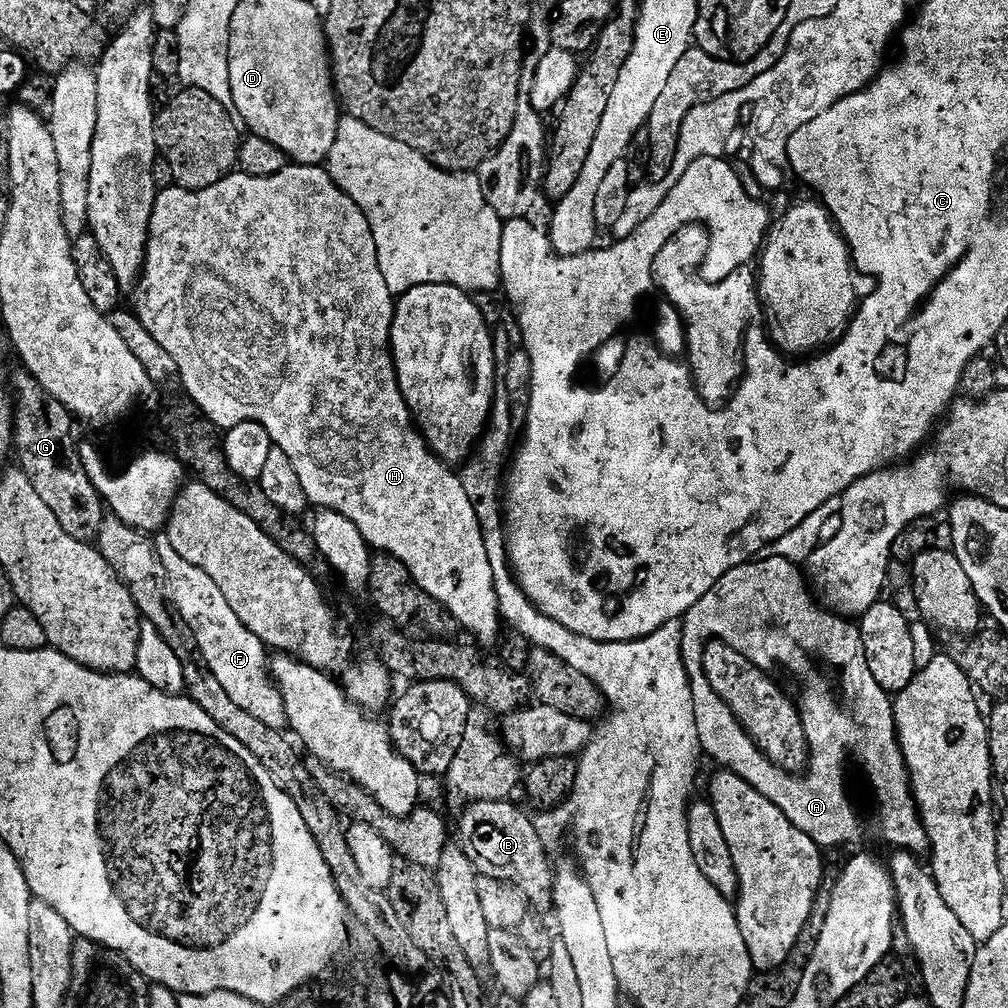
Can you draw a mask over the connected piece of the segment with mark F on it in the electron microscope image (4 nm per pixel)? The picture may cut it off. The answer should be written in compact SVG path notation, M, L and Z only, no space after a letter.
M166 534L157 535L154 543L158 550L158 558L162 558L162 566L166 566L172 605L182 614L186 626L190 626L190 630L194 630L194 638L198 638L198 646L202 646L202 658L206 658L206 666L210 666L210 670L214 670L214 678L218 678L218 682L222 682L226 694L230 694L232 701L238 706L242 706L242 710L246 710L246 714L258 718L261 722L266 722L266 726L271 728L287 729L288 715L284 705L284 695L270 675L270 656L266 651L265 644L238 620L238 616L234 614L233 610L230 610L225 595L218 590L217 583L210 578L210 575L198 569L193 563L186 562L185 558L182 558L174 550L173 543L170 542L170 538Z

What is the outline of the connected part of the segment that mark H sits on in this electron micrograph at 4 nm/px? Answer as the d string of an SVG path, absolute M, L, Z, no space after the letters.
M293 163L273 176L251 176L250 174L236 170L233 171L231 176L225 178L225 180L220 180L214 186L203 188L197 192L191 192L185 188L177 187L157 191L156 201L154 202L154 214L150 218L150 230L148 231L148 253L144 259L144 270L140 274L140 279L135 281L135 292L136 305L134 305L134 311L136 317L142 322L142 326L146 326L146 330L150 330L151 336L170 353L170 358L174 358L179 383L184 383L184 388L188 391L185 392L187 399L191 400L193 404L197 404L206 414L206 418L210 418L210 422L214 422L216 427L221 430L238 426L238 422L242 422L243 420L253 420L262 426L266 426L266 434L270 434L273 445L282 450L286 450L286 458L290 458L290 463L293 464L294 471L298 474L298 479L302 481L302 490L306 490L306 498L308 499L309 505L316 507L317 504L317 509L337 512L346 518L350 518L350 522L354 522L354 526L358 526L358 530L368 544L369 549L375 550L380 554L387 554L398 558L398 562L402 562L402 566L406 566L406 570L410 570L410 574L414 578L416 585L422 590L426 590L426 594L430 594L430 598L442 602L442 606L446 606L446 610L451 614L453 621L459 627L461 624L466 631L473 632L477 636L475 639L481 645L492 643L492 645L495 645L497 643L498 637L502 632L500 607L498 606L498 594L494 590L494 570L490 566L490 554L486 554L486 542L482 534L482 526L478 522L478 514L474 514L474 505L470 502L470 498L466 494L466 486L462 486L459 475L449 465L445 464L439 456L432 453L432 447L425 442L420 429L416 427L412 419L412 412L408 409L406 398L402 398L402 390L398 386L396 367L392 361L392 350L390 347L392 343L392 323L394 322L394 314L396 313L396 300L392 295L390 286L386 286L386 278L382 278L382 266L378 266L378 246L374 242L374 234L370 230L370 222L366 218L366 214L362 214L362 210L354 202L354 198L347 196L332 181L330 174L323 167Z

